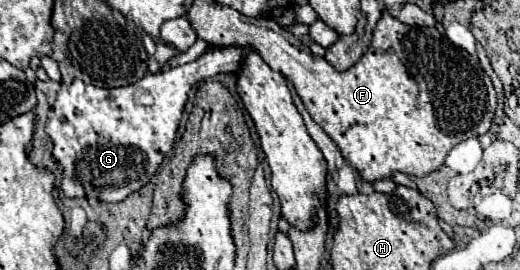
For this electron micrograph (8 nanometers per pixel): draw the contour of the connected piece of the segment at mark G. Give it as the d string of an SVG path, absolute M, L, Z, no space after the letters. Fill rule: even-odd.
M220 46L212 52L202 54L190 64L174 66L160 74L146 74L138 84L130 84L126 88L98 88L82 84L82 80L74 80L72 84L62 84L58 90L56 102L52 106L52 116L46 122L46 132L54 142L54 158L64 166L64 182L62 192L68 198L76 196L76 182L82 184L86 196L96 196L104 202L122 202L132 192L140 190L158 170L164 156L172 150L176 130L184 112L184 104L188 98L188 90L206 78L218 76L222 72L236 72L244 60L244 46Z

